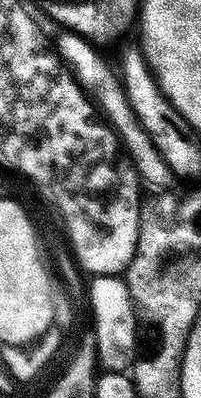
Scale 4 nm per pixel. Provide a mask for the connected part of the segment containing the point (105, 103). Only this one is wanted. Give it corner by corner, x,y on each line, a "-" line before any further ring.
71,32
61,33
61,37
56,43
57,53
65,63
71,68
77,82
83,87
88,96
95,100
97,107
101,110
103,117
120,137
120,142
128,158
135,164
136,173
141,181
152,186
151,189
160,192
170,192
174,190
178,179
173,170
164,160
161,153
158,152
149,134
141,126
133,106
129,104
129,98
125,94
124,85
117,74
117,71
99,55
101,54
97,47
91,42
85,41
79,34

